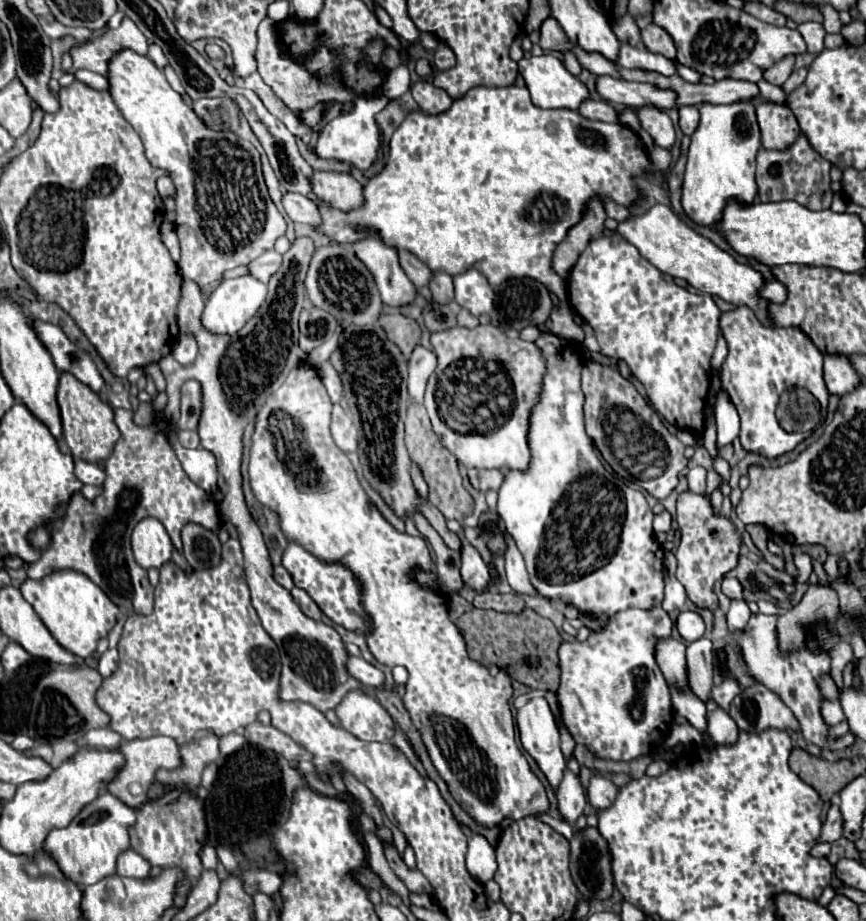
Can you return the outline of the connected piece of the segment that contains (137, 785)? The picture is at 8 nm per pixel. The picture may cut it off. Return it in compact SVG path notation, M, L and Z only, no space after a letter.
M152 736L144 740L132 740L124 746L120 746L122 754L126 754L126 770L118 774L118 778L108 786L108 790L122 798L130 808L140 808L148 802L148 790L156 782L156 772L160 768L164 770L176 770L182 766L182 756L180 756L180 746L176 744L174 738L168 736Z

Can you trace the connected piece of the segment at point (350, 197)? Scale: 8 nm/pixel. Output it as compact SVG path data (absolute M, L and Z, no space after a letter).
M314 172L314 192L330 206L350 212L364 204L364 190L358 180L346 172Z

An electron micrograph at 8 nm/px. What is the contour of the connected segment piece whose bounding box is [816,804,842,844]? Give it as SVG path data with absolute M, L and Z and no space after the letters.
M832 804L830 810L828 810L828 818L826 818L824 826L822 826L820 838L818 838L816 842L818 842L818 844L820 844L820 842L828 842L828 844L832 844L832 842L840 840L840 830L842 830L842 814L840 814L838 806Z

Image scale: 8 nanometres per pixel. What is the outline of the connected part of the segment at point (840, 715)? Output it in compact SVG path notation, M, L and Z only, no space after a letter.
M824 700L822 702L822 716L826 720L826 724L834 726L838 724L840 720L844 720L844 712L842 712L842 706L840 706L840 700Z

